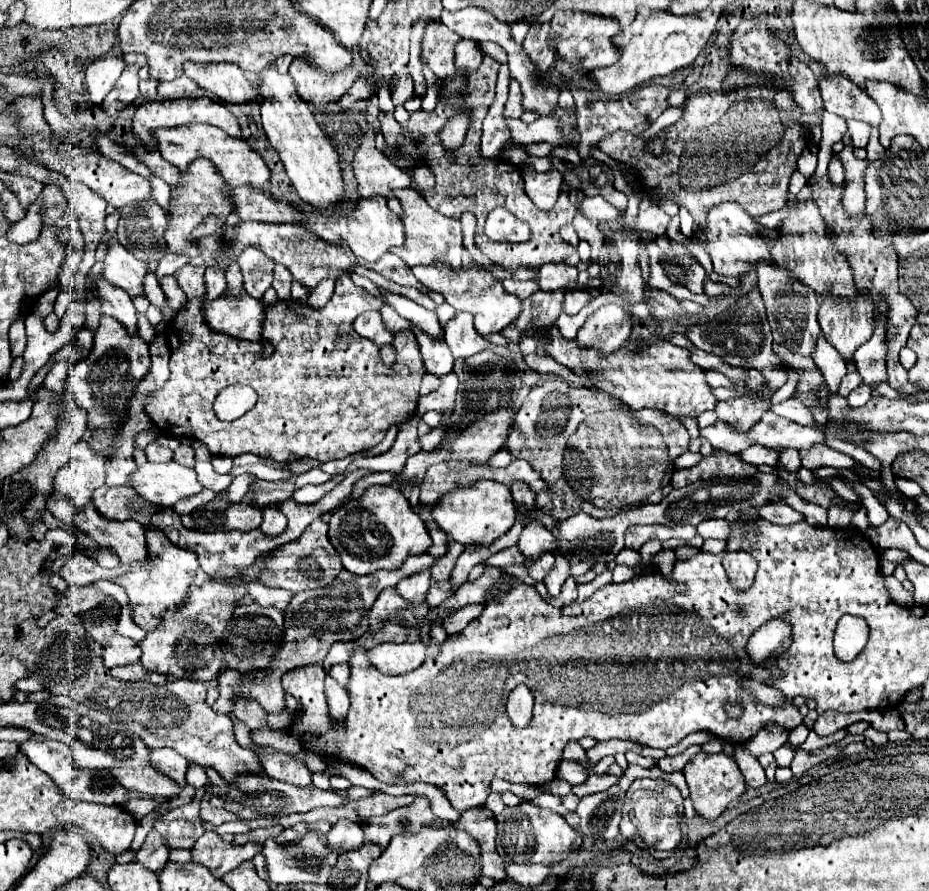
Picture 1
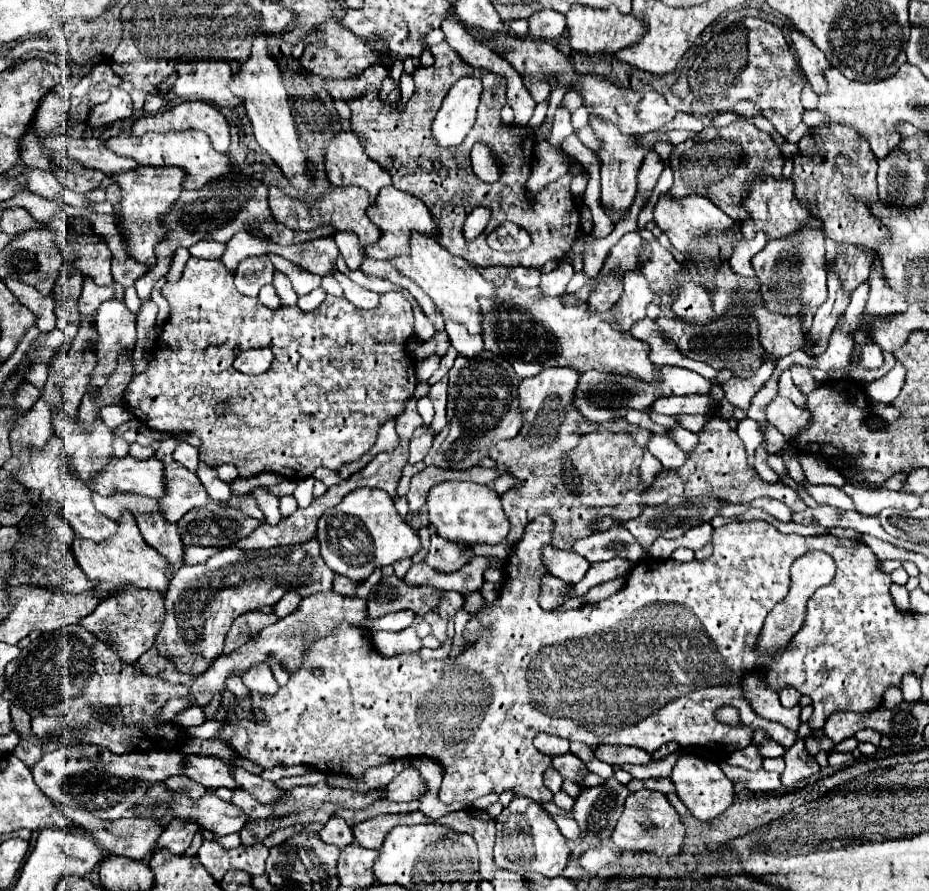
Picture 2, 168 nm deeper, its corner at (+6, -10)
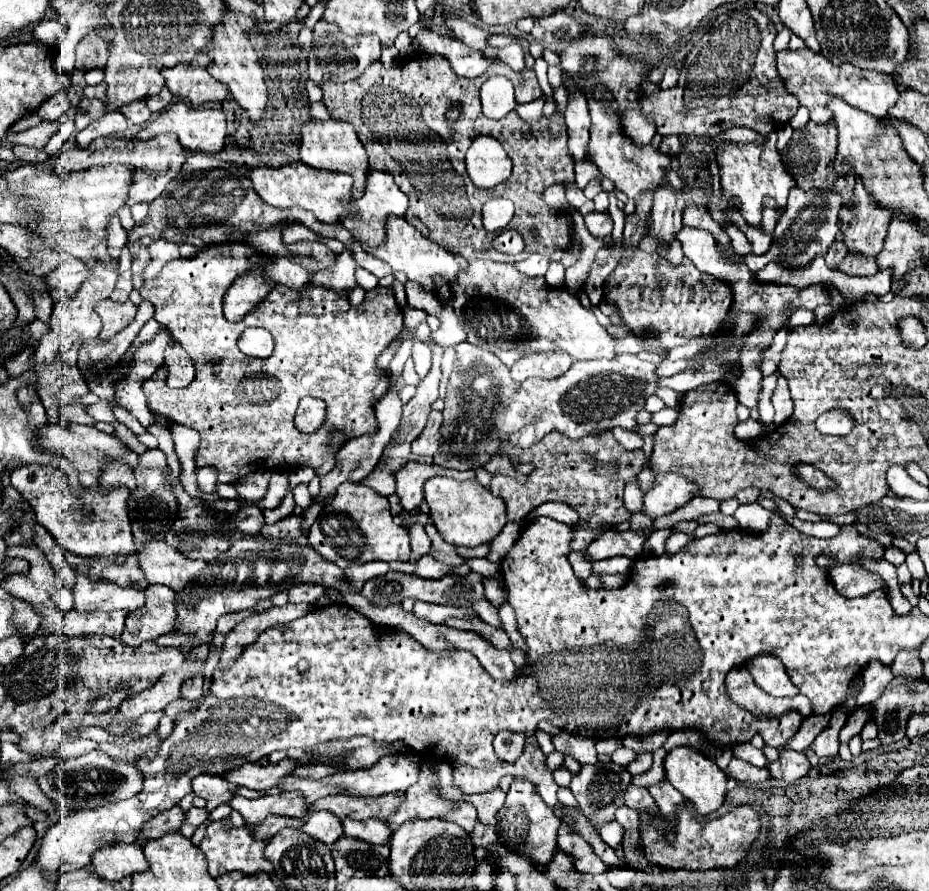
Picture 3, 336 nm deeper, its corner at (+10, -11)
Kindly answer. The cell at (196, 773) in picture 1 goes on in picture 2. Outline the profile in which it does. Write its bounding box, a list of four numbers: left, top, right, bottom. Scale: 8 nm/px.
[32,747,234,821]

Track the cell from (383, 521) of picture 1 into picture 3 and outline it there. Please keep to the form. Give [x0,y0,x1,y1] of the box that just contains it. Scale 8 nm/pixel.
[308,484,410,568]

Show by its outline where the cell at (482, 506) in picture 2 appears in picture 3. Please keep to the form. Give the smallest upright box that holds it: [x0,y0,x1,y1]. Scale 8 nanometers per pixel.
[424,476,508,546]

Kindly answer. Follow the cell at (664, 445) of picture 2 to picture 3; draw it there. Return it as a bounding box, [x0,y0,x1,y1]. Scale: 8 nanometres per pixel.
[612,428,643,450]

